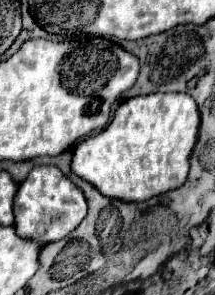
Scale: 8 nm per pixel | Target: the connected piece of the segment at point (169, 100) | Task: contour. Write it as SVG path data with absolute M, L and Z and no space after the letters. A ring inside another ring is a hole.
M151 93L125 99L101 133L83 139L75 147L71 169L107 197L147 201L185 183L199 123L197 105L187 93Z

